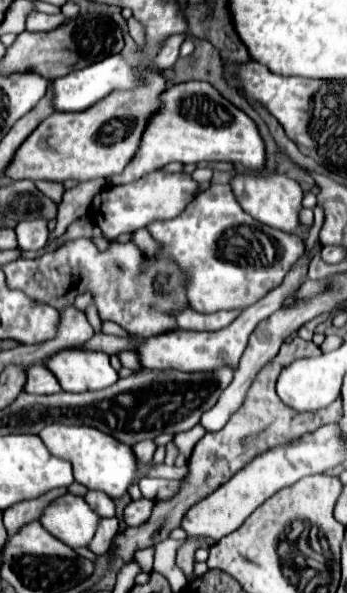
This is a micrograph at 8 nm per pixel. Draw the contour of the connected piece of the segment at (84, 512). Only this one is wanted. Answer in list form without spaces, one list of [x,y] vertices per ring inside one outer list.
[[[65,493],[41,513],[39,523],[65,545],[85,547],[97,531],[99,515],[91,511],[83,497]]]

